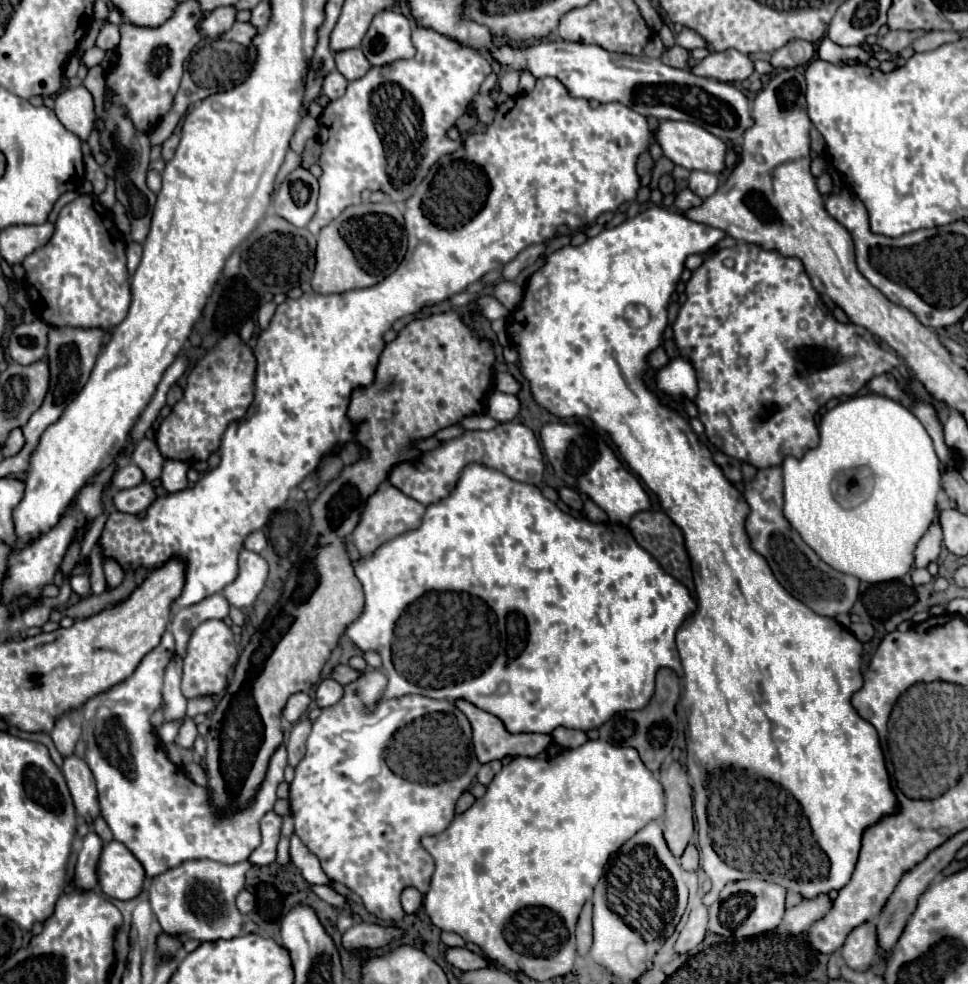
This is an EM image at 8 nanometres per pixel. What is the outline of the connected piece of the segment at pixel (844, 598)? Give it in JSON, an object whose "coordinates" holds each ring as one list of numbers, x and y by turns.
{"coordinates":[[770,467,758,471,758,475,744,485,744,497,750,505,750,515,746,521,746,531,752,541,752,549,766,557,770,569,774,571,774,577,780,581,780,585,794,595,798,601,808,605,818,615,836,617,840,613,850,613,856,597,858,597,858,585,860,581,852,575,840,573,826,565,804,541,802,537,792,529,792,525,782,515,782,469]]}

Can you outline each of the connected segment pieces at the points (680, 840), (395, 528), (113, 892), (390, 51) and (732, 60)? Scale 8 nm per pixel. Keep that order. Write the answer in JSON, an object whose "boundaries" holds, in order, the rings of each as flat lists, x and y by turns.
{"boundaries":[[[672,763,666,771,660,773,660,783,666,795,664,839,674,857,682,857,694,831,690,785,678,763]],[[382,485,374,495,370,495,364,503,364,511,360,515,360,521,352,533,352,541,358,547,360,555,370,555,374,549,378,549,382,543,398,537,404,531,416,529,422,515,424,515,424,505,418,503,412,497,406,497,400,489,392,485]],[[118,841,104,845,98,863,98,881,112,899,134,899,144,891,146,871,140,861]],[[382,11,374,17,360,49,370,65,388,65,398,59,410,59,416,53,410,41,410,31,412,23,408,17,392,11]],[[726,49,720,53,710,53,704,61,692,68,692,73,702,77,712,77,722,83,746,81,754,73,754,63,748,55,736,49]]]}

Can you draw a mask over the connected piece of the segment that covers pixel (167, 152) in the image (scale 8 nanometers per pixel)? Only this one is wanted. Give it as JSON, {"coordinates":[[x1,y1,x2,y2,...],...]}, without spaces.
{"coordinates":[[172,135,172,137,168,137,164,143,162,143,162,159,168,163,168,161,172,161,172,157,174,157,174,153,176,153,176,147,178,147,178,135]]}

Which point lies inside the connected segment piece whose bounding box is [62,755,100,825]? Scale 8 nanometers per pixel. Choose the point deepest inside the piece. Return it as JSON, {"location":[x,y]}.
{"location":[80,782]}

